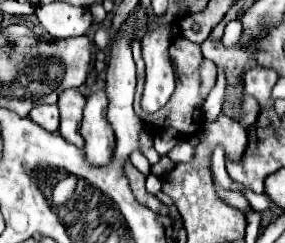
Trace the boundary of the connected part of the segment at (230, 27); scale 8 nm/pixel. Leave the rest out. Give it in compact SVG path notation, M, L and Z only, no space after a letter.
M239 20L229 21L225 25L222 43L225 47L233 47L235 43L239 42L242 33L242 25Z

